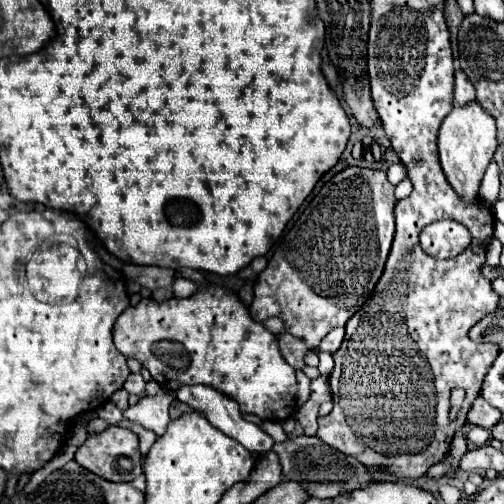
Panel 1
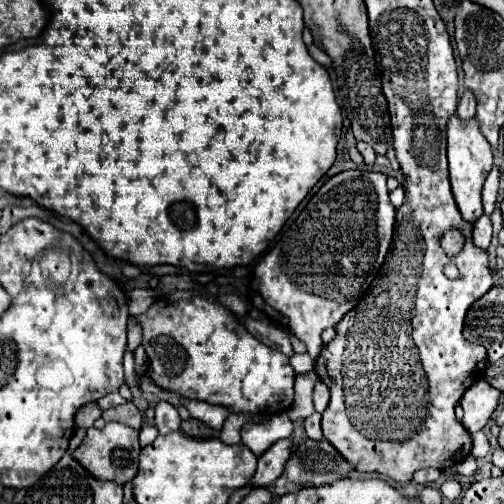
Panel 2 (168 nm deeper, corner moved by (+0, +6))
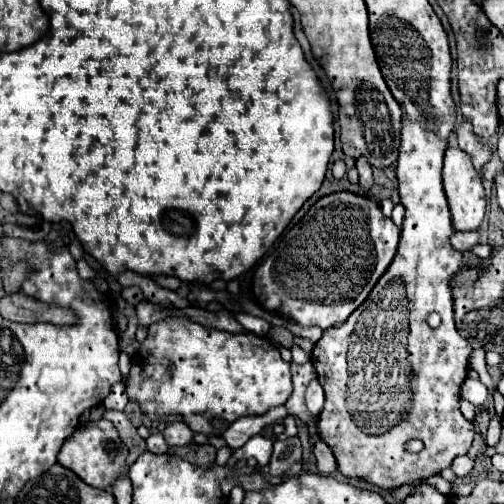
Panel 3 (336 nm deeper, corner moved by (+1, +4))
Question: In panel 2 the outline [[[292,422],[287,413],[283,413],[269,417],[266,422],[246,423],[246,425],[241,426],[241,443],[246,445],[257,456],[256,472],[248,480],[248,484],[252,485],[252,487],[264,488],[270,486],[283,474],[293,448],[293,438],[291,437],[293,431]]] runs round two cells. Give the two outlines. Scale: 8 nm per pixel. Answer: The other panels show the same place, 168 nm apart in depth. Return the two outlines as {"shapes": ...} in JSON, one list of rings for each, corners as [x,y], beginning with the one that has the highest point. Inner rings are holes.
{"shapes":[[[[287,413],[269,417],[266,422],[246,423],[241,426],[241,443],[260,457],[269,446],[273,446],[278,440],[291,437],[293,421]]],[[[293,438],[278,440],[269,446],[260,457],[257,457],[256,472],[248,480],[252,487],[267,487],[274,484],[283,474],[287,460],[291,456]]]]}

